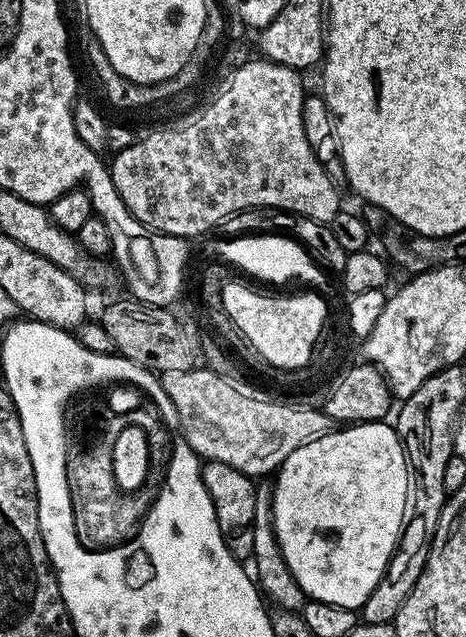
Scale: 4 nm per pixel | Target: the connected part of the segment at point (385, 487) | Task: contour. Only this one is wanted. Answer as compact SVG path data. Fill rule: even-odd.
M386 420L364 421L351 423L346 427L336 428L329 435L321 439L313 439L293 455L284 459L273 477L273 492L271 495L271 514L273 515L273 527L277 535L277 543L281 547L281 555L285 555L285 563L289 563L289 571L293 571L293 579L301 583L301 591L307 593L308 598L321 603L333 603L337 607L349 607L356 611L362 610L365 599L377 587L377 583L383 578L387 564L395 553L395 546L399 543L399 535L403 532L403 523L409 513L409 466L407 455L403 452L403 445L399 441L399 434Z

